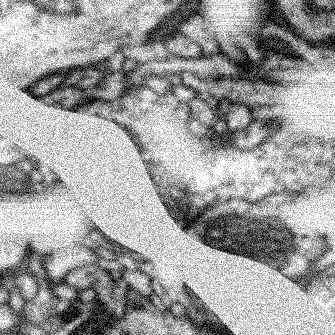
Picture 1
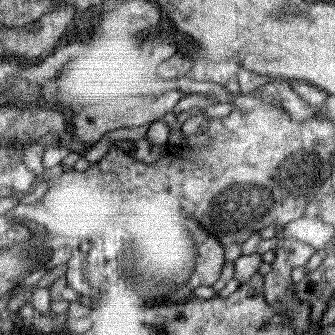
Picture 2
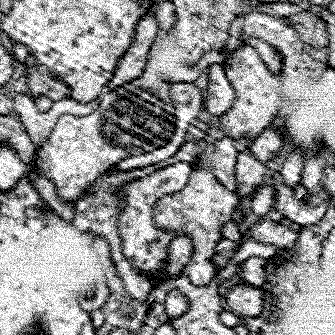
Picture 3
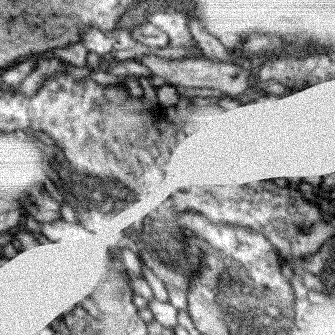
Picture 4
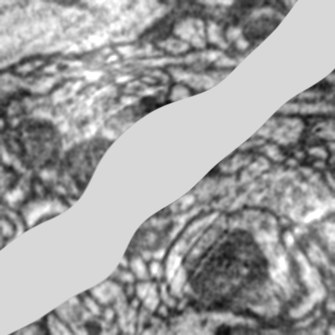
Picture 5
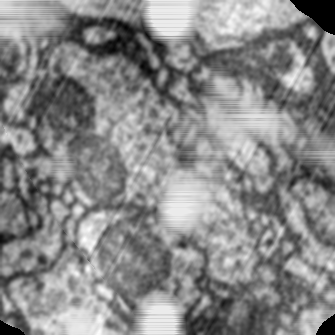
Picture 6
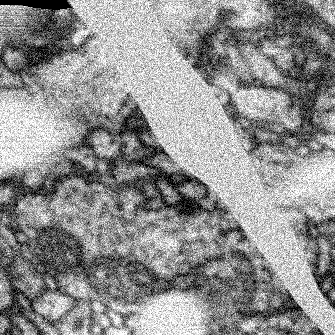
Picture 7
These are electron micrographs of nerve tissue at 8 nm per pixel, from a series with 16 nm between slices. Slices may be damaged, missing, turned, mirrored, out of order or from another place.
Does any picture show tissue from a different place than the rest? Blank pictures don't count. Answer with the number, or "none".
3

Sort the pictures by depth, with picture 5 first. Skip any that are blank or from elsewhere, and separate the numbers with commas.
5, 1, 2, 4, 7, 6

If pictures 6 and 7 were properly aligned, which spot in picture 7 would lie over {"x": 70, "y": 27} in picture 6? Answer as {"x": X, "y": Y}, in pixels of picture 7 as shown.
{"x": 11, "y": 188}

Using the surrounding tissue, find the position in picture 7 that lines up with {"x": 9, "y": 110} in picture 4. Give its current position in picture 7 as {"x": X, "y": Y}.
{"x": 31, "y": 210}

